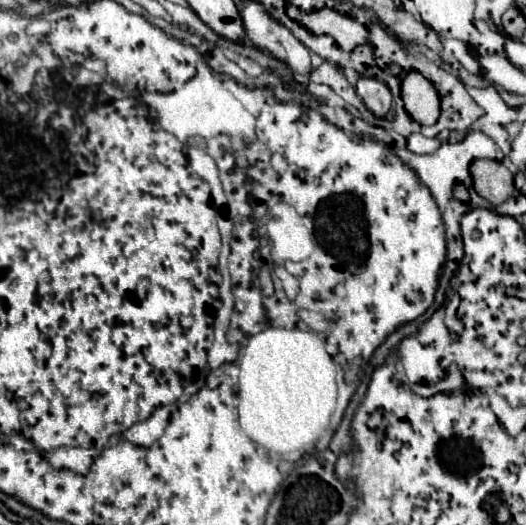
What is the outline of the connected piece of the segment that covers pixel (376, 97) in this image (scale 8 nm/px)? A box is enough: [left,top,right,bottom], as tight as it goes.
[357,79,391,117]

